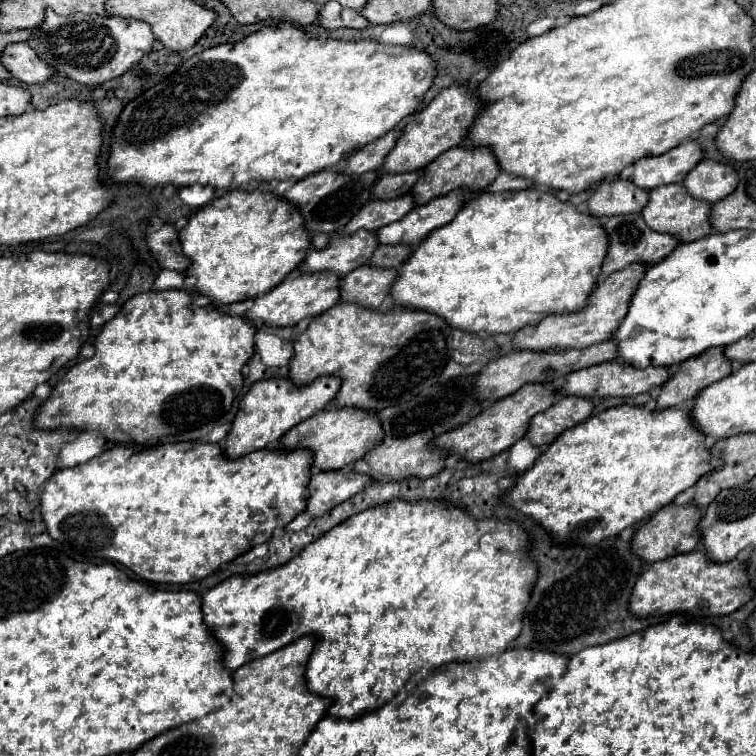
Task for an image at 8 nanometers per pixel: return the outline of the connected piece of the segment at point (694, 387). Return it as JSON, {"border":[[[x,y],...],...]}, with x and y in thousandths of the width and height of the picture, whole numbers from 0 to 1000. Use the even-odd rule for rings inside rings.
{"border":[[[956,460],[933,463],[896,484],[885,503],[874,511],[869,524],[869,542],[896,537],[906,529],[917,529],[925,516],[967,495],[967,479],[956,471]]]}

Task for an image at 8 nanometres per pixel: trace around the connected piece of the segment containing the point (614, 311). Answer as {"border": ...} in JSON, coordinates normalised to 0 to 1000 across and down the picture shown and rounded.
{"border":[[[845,349],[829,352],[827,357],[819,357],[816,362],[808,362],[803,368],[798,368],[787,384],[779,389],[776,405],[769,407],[766,413],[755,413],[755,415],[729,415],[724,421],[718,421],[713,429],[708,431],[694,431],[689,437],[684,437],[681,442],[676,442],[676,452],[679,452],[679,463],[724,463],[724,460],[776,460],[782,455],[806,450],[811,437],[819,431],[821,421],[827,421],[829,407],[832,407],[832,397],[840,386],[840,376],[851,368],[853,354]]]}

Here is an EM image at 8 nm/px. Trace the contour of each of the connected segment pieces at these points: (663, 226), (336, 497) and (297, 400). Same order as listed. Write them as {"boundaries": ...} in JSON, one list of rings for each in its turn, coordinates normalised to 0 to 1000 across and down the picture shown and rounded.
{"boundaries":[[[[882,243],[882,246],[872,246],[858,254],[858,267],[851,275],[848,286],[861,304],[866,304],[872,310],[893,312],[898,320],[917,320],[917,317],[925,317],[925,315],[940,310],[938,275],[940,275],[940,270],[914,262],[906,254],[903,243]]],[[[414,624],[409,635],[409,661],[403,677],[411,685],[422,685],[446,667],[456,664],[467,653],[478,651],[485,640],[491,640],[491,632],[470,627],[470,624]]],[[[425,497],[401,513],[385,511],[380,500],[369,500],[369,503],[353,500],[353,503],[337,505],[337,511],[332,511],[332,516],[316,532],[316,545],[311,548],[311,556],[306,558],[303,574],[295,585],[298,603],[308,608],[324,601],[332,601],[337,595],[351,595],[361,590],[390,561],[433,540],[433,534],[443,526],[446,516],[448,516],[448,500],[443,497]]]]}

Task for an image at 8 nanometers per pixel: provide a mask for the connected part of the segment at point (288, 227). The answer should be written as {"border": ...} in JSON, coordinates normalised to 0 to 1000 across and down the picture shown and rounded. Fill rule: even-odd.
{"border":[[[313,249],[298,254],[255,280],[237,304],[242,339],[253,344],[245,365],[261,370],[255,386],[276,394],[282,405],[340,394],[364,381],[401,347],[409,333],[409,315],[396,278],[345,249]],[[351,257],[356,257],[356,280]]]}

